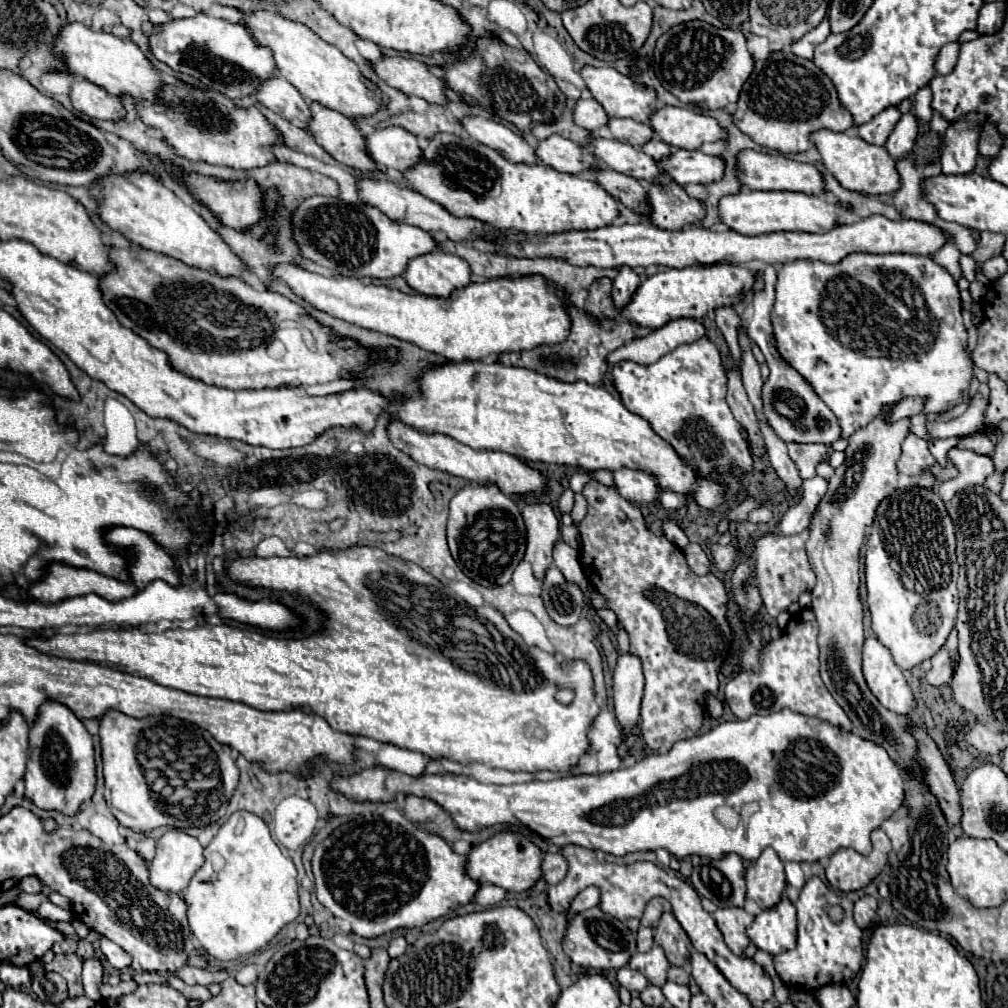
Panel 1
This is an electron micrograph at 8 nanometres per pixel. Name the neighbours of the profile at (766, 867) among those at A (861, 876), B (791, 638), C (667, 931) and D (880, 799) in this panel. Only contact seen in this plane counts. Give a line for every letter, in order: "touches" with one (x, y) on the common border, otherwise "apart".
A: apart
B: apart
C: apart
D: touches (763, 850)

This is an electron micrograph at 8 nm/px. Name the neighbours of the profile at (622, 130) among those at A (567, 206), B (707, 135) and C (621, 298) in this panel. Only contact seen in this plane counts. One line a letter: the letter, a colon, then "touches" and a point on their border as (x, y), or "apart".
A: apart
B: touches (652, 128)
C: apart

